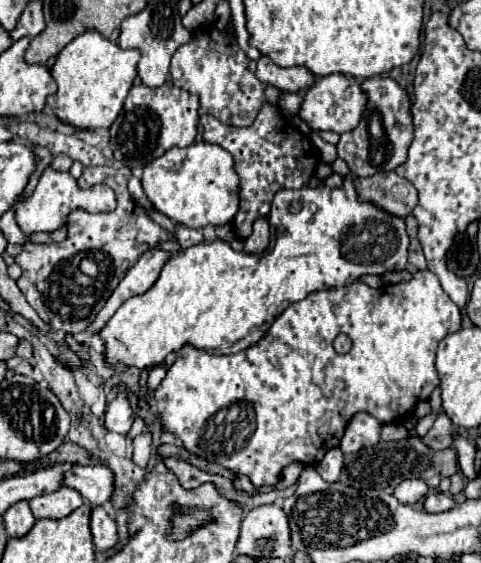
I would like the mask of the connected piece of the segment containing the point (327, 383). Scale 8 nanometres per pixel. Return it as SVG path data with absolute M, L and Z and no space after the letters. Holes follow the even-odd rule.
M418 271L418 273L414 273L414 277L410 281L396 283L396 285L384 285L380 289L372 289L366 283L362 283L360 279L356 279L350 285L344 285L344 287L316 291L316 293L310 293L306 299L292 303L274 321L274 325L270 327L266 337L260 343L256 343L254 347L248 347L246 351L240 351L240 353L234 353L234 355L212 355L208 351L196 349L194 345L184 345L178 351L176 363L168 369L166 379L162 381L162 385L154 393L154 399L156 399L156 405L158 405L158 415L160 415L162 423L166 425L166 429L170 433L174 433L176 437L180 437L184 441L184 447L188 451L192 451L194 455L204 457L204 459L214 461L214 463L220 463L222 467L234 471L236 475L246 475L256 487L274 487L278 481L282 481L282 469L286 465L290 465L294 461L306 463L306 465L316 465L324 457L326 449L338 447L340 437L344 433L344 427L350 425L350 421L356 413L360 413L360 411L370 413L372 417L376 417L380 421L380 425L398 423L400 419L408 419L408 413L414 411L416 403L426 401L430 397L430 393L438 387L440 379L438 379L438 373L436 373L436 367L434 367L436 347L446 335L456 333L460 329L460 323L462 323L460 309L444 293L438 277L432 271ZM338 333L346 333L352 339L352 349L346 355L338 355L332 349L332 341L336 339Z

